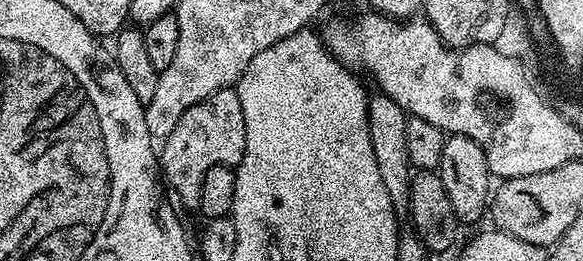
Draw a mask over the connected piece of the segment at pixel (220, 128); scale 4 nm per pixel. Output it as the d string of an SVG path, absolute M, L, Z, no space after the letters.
M235 87L223 88L210 98L190 106L178 126L162 142L158 152L158 163L167 187L176 191L176 196L192 210L200 207L200 179L210 166L226 166L235 169L242 162L246 150L246 118L242 114L242 102L238 102Z

